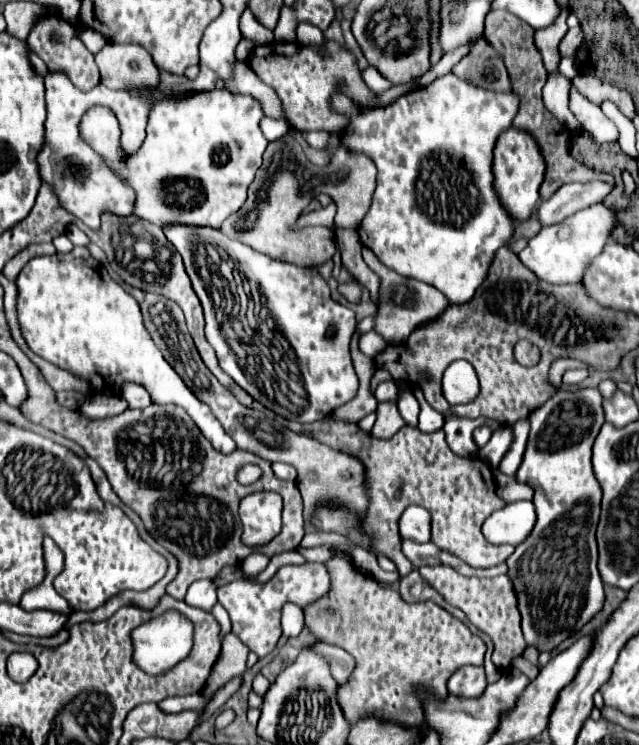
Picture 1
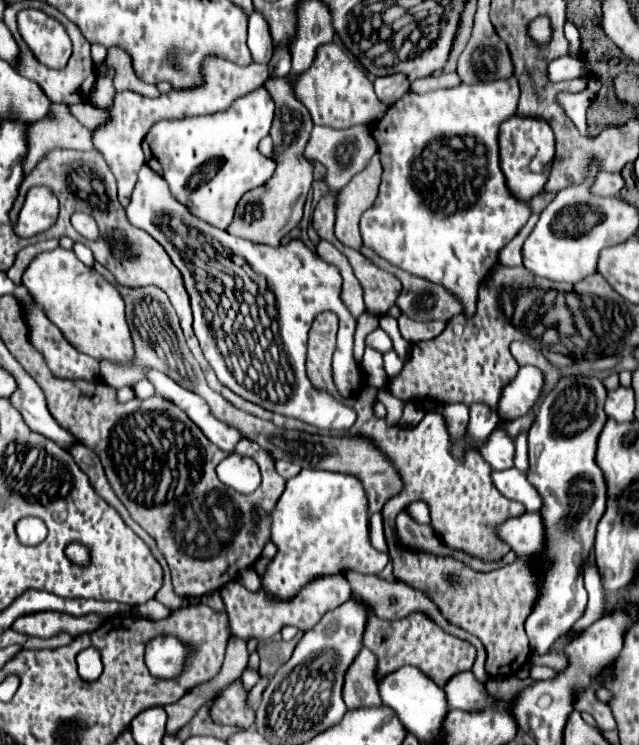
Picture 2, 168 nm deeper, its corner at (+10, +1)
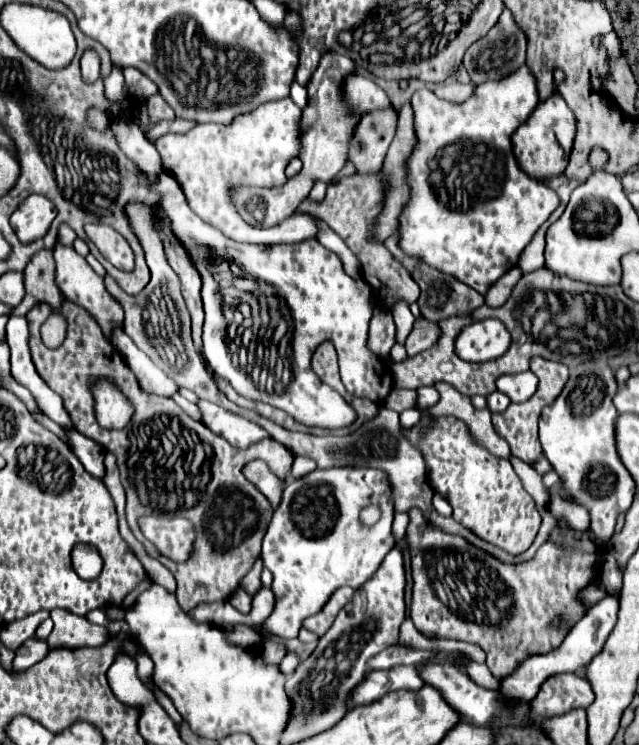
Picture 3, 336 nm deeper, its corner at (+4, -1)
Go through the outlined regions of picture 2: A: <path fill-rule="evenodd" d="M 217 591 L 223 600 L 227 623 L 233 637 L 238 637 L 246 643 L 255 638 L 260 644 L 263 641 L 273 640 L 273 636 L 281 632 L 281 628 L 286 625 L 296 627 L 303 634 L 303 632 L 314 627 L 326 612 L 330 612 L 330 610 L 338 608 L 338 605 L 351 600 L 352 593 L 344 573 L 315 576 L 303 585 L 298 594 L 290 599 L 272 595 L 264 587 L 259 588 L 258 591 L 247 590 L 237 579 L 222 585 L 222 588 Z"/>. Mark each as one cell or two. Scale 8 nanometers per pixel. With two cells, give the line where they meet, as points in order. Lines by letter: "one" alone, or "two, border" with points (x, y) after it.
A: one

